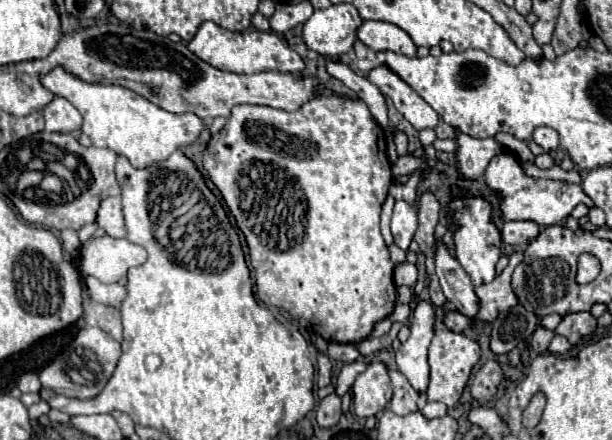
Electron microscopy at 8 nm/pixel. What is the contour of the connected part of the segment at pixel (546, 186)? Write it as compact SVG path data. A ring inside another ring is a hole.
M499 152L495 158L491 158L485 170L485 184L491 192L495 192L501 198L499 208L501 208L501 218L505 222L533 220L539 226L551 226L563 222L579 202L587 202L587 206L593 208L593 200L581 190L581 186L567 184L561 180L541 180L527 176L523 172L519 158L513 152Z

